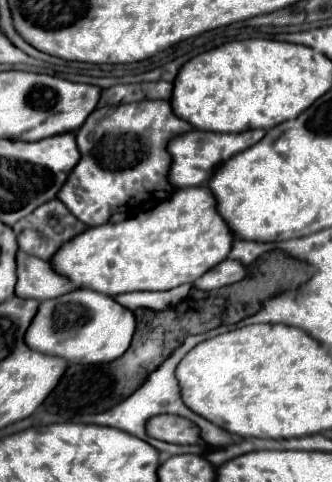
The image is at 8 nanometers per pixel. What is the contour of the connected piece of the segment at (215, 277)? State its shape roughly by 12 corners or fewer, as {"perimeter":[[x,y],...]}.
{"perimeter":[[223,260],[195,286],[215,290],[245,278],[245,266]]}

